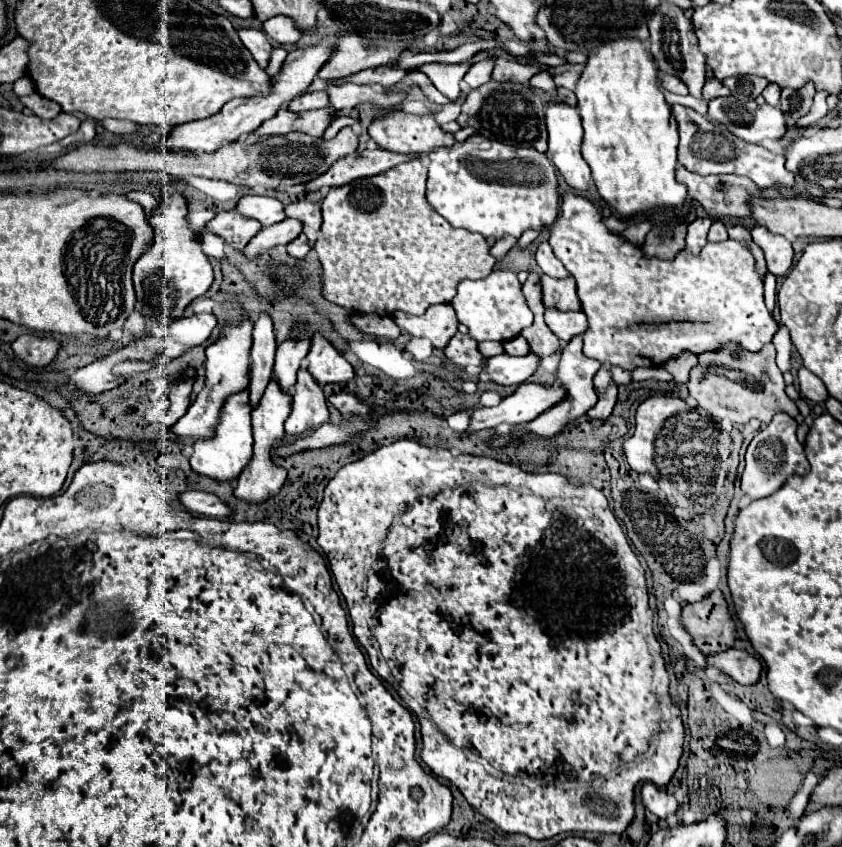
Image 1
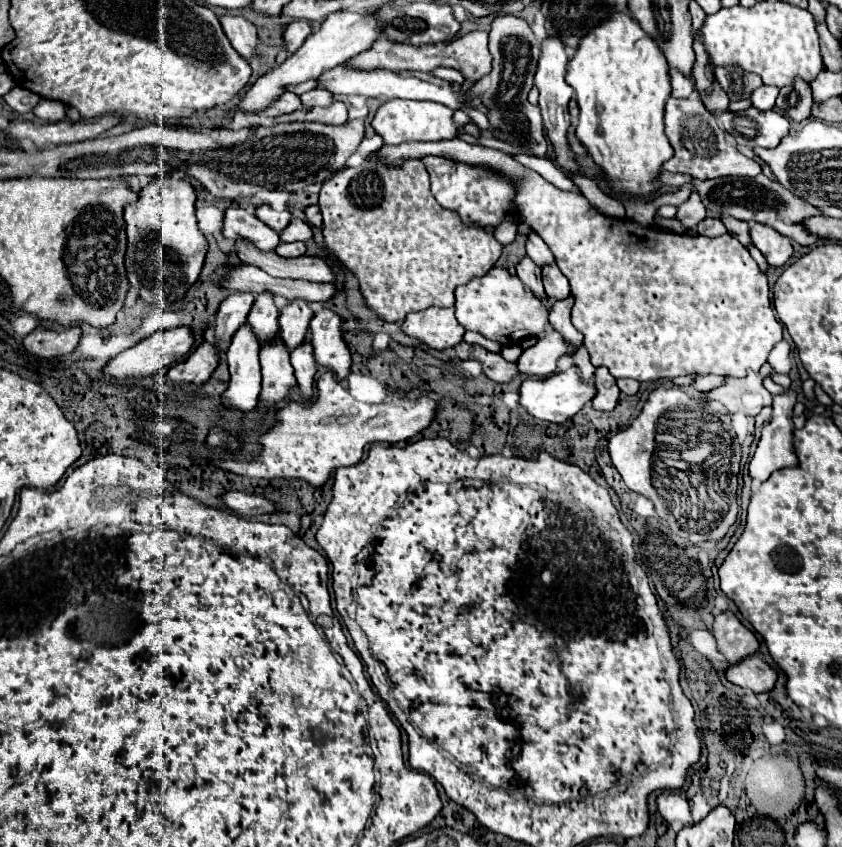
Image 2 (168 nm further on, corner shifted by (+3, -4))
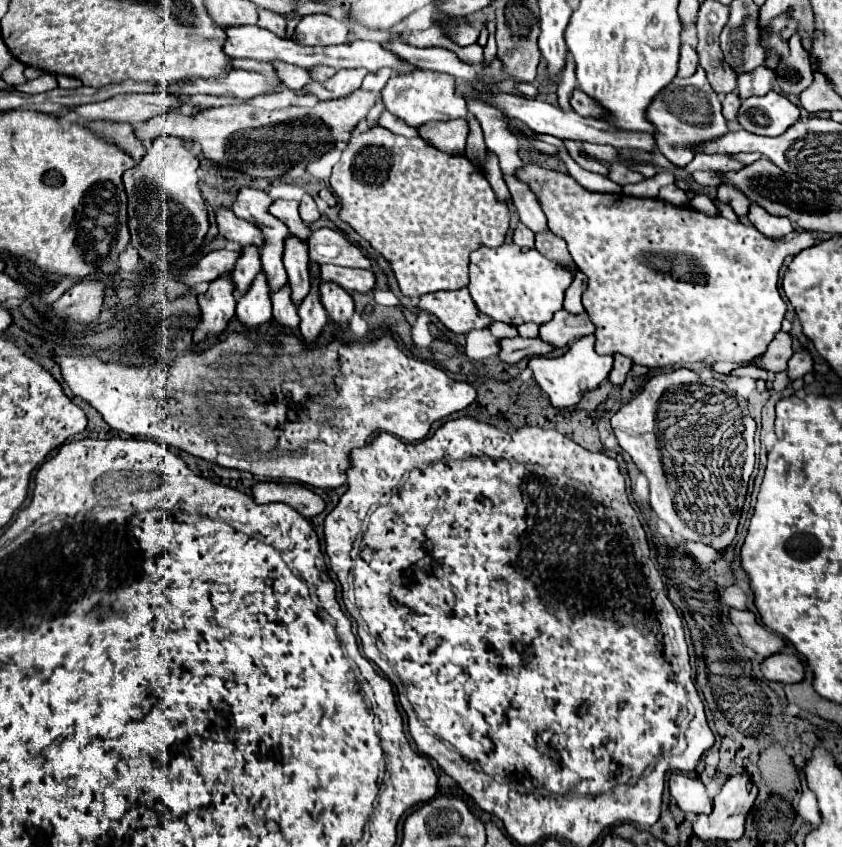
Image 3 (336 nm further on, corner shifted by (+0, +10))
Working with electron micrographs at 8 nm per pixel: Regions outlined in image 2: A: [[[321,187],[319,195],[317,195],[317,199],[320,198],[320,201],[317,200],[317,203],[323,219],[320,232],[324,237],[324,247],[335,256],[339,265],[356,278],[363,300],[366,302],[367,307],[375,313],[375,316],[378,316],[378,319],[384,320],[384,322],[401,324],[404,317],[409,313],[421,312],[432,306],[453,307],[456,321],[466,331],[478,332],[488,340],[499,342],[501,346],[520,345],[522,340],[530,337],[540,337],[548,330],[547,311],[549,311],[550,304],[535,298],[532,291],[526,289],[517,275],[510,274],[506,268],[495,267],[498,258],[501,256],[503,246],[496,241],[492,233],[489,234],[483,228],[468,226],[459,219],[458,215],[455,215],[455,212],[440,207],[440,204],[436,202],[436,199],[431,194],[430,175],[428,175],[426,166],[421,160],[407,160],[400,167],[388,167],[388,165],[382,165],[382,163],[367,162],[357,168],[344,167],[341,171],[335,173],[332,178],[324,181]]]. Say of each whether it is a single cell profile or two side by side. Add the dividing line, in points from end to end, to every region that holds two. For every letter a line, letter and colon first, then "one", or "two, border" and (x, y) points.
A: two, border (494, 267), (485, 274), (473, 277), (468, 282), (460, 284), (453, 292), (454, 307)

